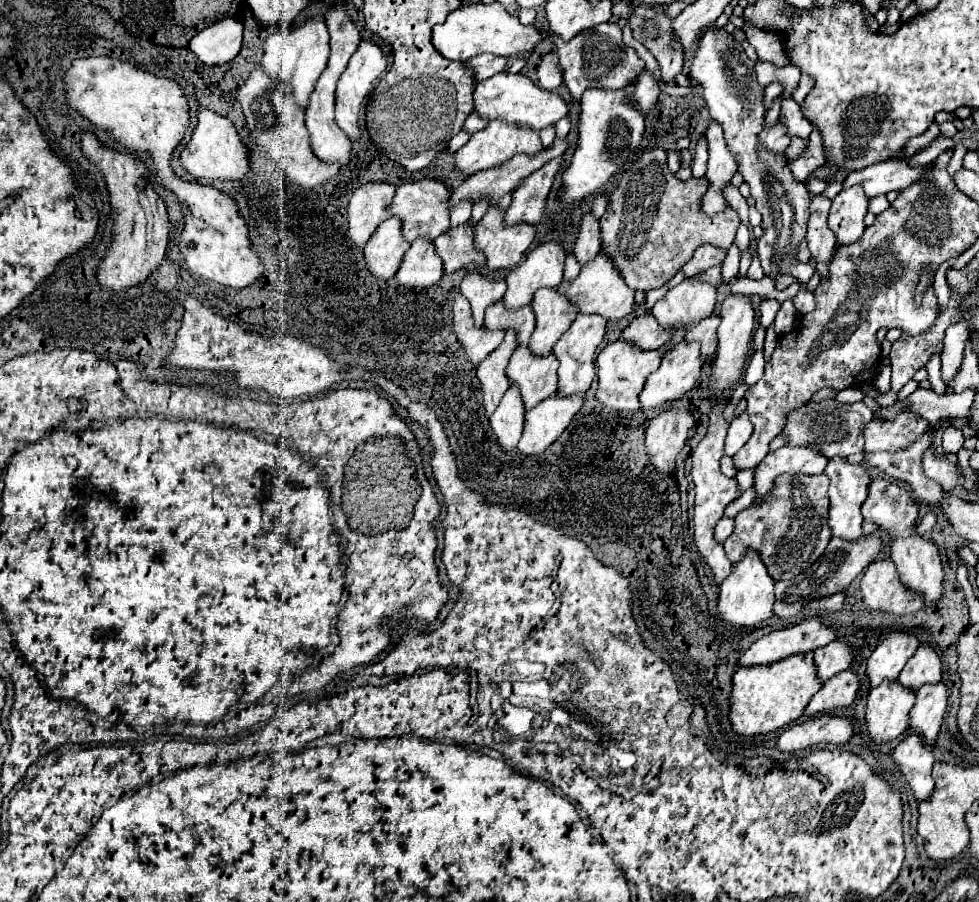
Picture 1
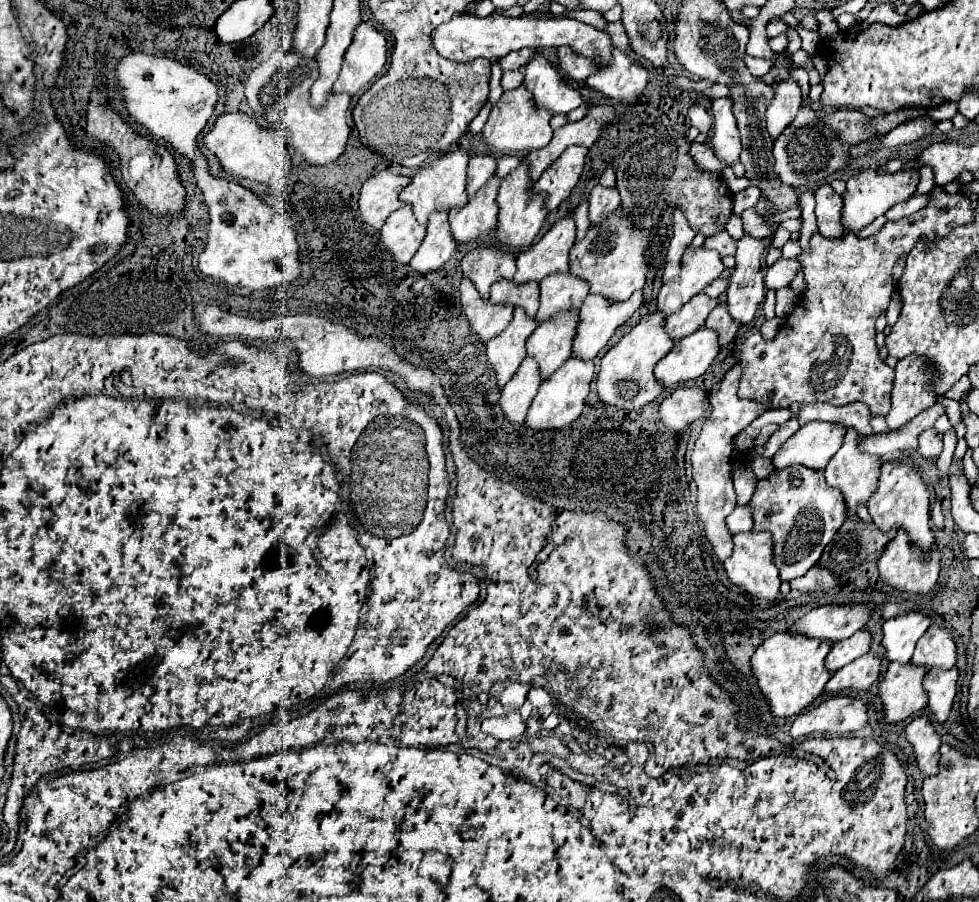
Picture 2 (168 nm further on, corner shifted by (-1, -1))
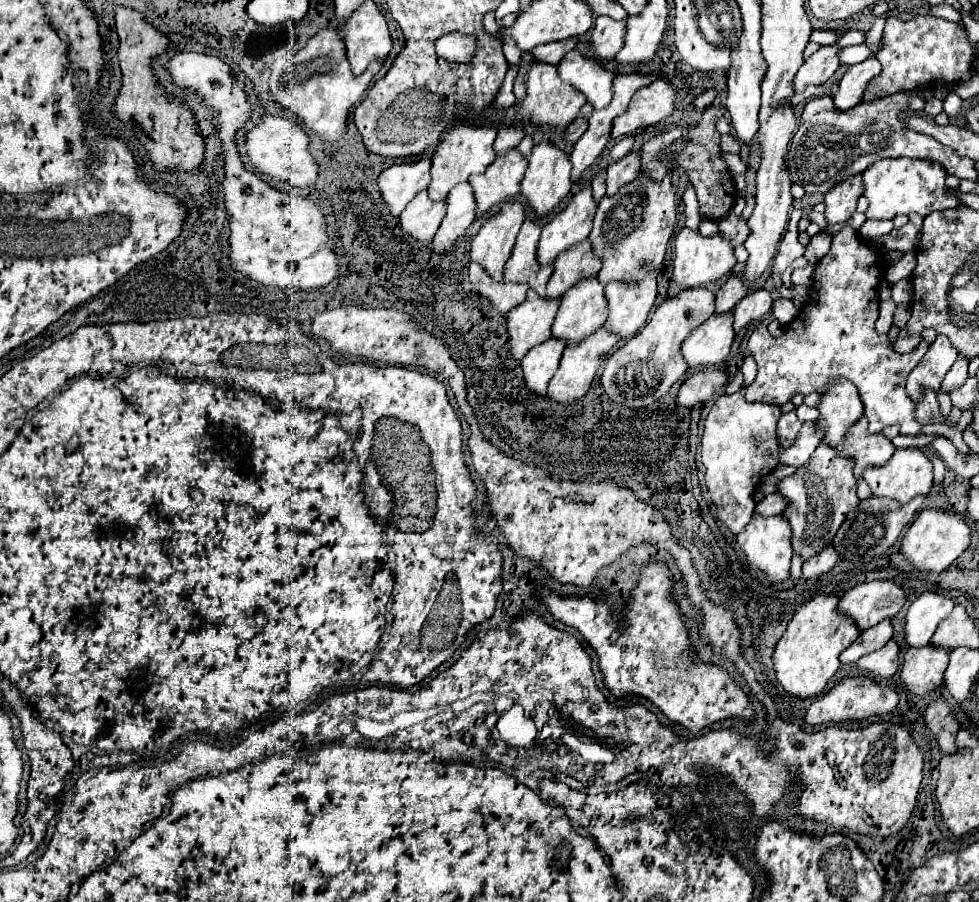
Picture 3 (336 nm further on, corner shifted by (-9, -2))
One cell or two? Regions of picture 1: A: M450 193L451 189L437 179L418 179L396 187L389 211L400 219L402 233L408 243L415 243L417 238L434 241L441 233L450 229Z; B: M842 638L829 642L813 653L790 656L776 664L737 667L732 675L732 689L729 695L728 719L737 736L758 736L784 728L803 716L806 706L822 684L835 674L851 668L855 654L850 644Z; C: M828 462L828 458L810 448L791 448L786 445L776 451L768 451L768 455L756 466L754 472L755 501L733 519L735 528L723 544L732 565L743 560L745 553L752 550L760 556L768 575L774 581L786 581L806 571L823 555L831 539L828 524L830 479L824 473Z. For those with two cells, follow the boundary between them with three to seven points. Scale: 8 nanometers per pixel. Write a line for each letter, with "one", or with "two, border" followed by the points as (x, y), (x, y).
A: one
B: two, border (813, 653), (812, 659), (816, 669), (816, 676), (823, 682)
C: two, border (823, 473), (784, 473), (775, 481), (775, 485), (770, 492), (755, 501)

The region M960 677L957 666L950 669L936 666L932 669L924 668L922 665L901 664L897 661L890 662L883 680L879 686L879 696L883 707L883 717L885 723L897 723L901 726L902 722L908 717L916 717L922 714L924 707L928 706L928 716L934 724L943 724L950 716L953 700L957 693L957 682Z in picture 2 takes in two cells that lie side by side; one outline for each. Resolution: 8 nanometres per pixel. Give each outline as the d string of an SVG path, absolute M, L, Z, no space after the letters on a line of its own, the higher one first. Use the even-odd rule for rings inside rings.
M890 662L879 686L879 696L883 707L885 723L902 722L908 717L922 714L928 706L928 694L923 687L923 678L928 669L922 665L901 664Z
M936 666L928 669L927 675L923 678L922 685L928 694L928 716L934 724L943 724L948 720L956 697L959 677L957 666L950 669Z

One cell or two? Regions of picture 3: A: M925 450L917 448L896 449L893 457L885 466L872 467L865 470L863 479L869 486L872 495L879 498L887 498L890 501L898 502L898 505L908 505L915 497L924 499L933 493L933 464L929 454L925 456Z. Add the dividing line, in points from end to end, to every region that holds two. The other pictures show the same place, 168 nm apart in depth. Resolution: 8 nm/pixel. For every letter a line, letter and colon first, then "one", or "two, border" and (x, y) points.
A: one

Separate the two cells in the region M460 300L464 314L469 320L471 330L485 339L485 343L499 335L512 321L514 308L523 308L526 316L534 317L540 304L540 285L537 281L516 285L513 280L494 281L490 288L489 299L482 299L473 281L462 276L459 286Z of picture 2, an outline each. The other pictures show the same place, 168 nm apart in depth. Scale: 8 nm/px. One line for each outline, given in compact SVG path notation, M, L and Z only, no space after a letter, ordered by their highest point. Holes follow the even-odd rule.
M467 276L461 278L459 294L471 330L485 339L485 343L499 335L512 321L514 306L493 304L489 299L482 299L473 281Z
M513 280L494 281L489 300L493 304L510 304L523 308L526 316L534 317L540 304L540 285L537 281L516 285Z

